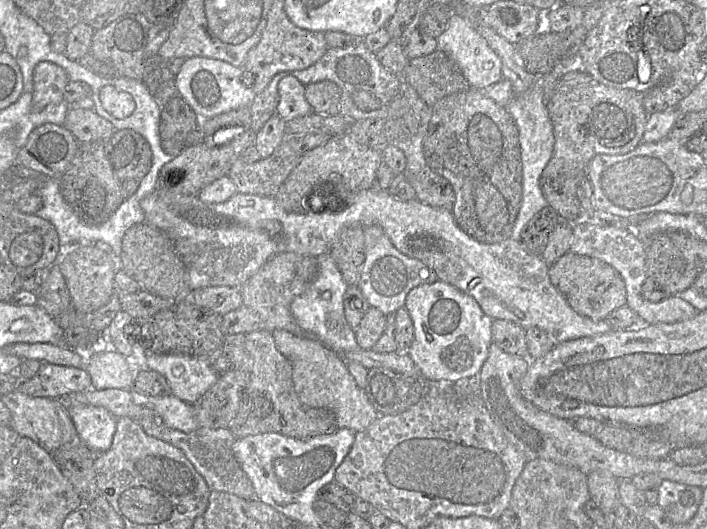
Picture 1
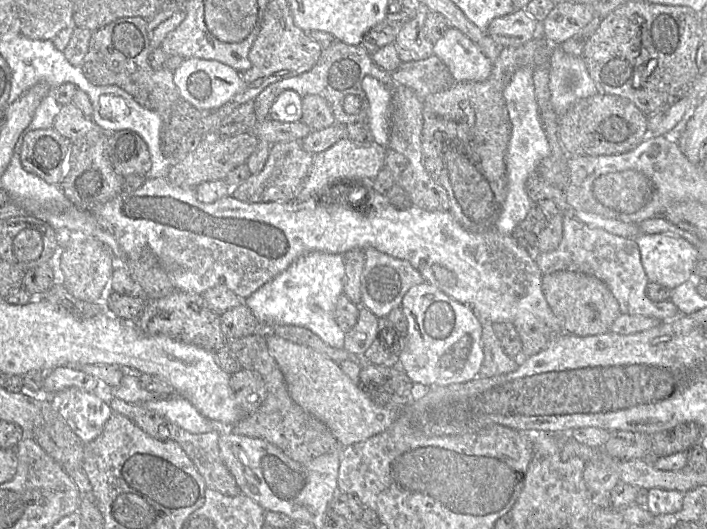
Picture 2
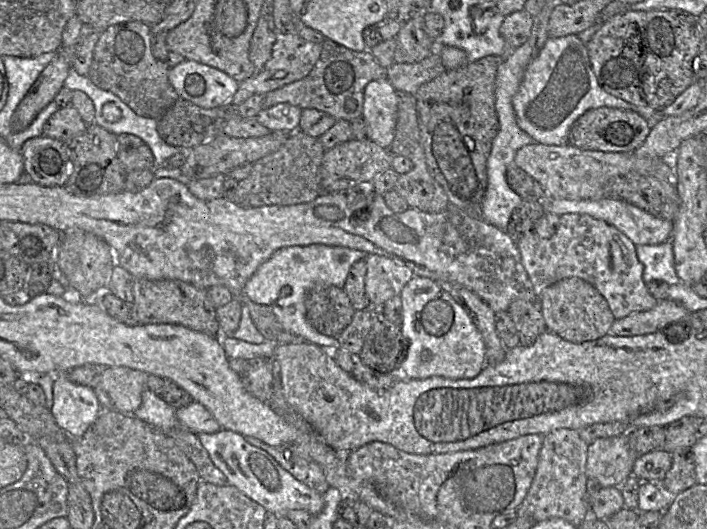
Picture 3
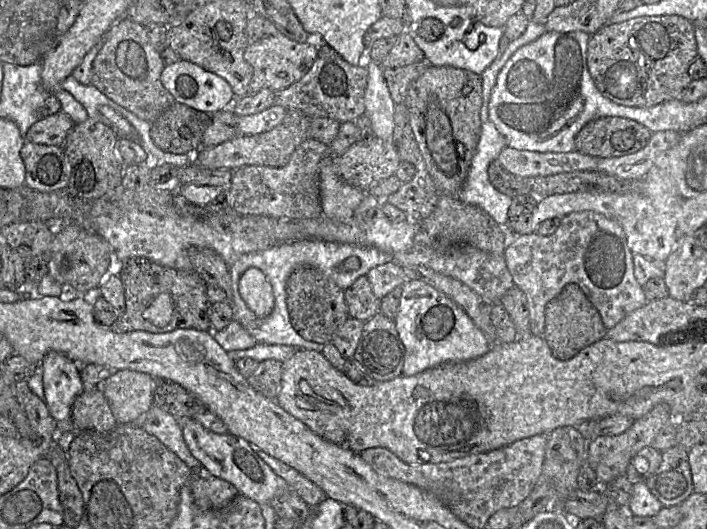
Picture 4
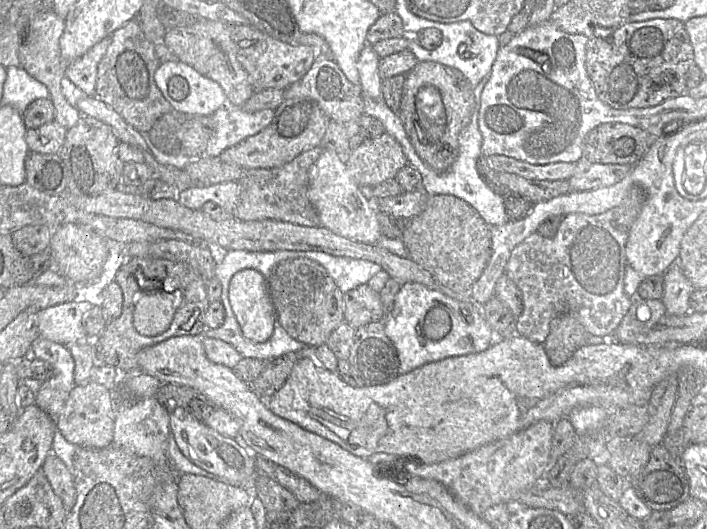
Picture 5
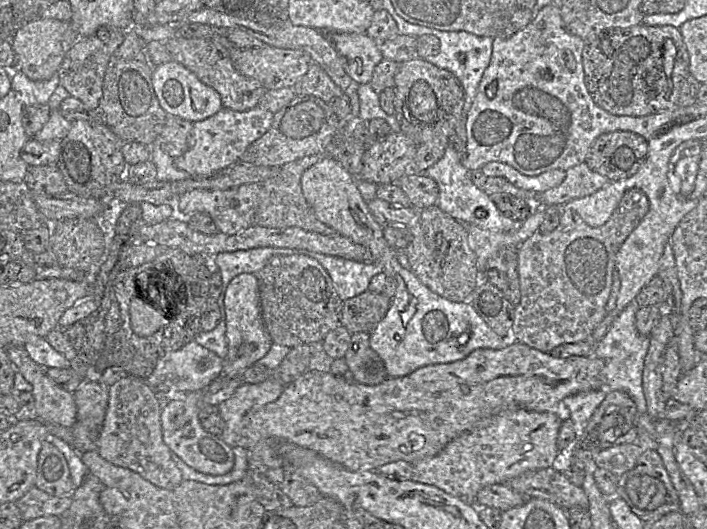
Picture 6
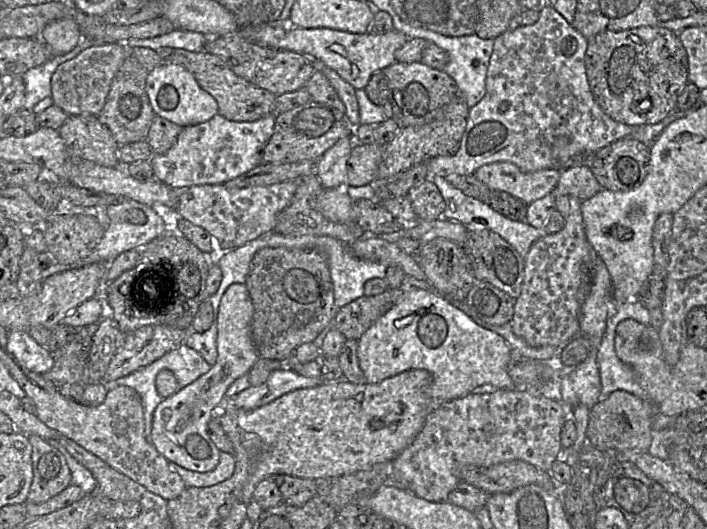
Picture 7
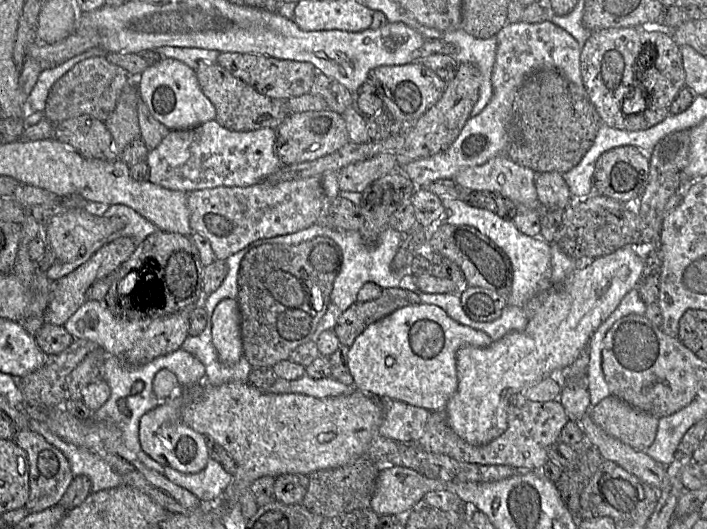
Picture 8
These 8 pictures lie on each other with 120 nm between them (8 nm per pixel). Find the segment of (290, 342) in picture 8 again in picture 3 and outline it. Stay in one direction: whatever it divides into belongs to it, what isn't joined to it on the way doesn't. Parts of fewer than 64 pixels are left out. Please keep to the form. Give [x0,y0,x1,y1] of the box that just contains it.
[303,284,354,338]

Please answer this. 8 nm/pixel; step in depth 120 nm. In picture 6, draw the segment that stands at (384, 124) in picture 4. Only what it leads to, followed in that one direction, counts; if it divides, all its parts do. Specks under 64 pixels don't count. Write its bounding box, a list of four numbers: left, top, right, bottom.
[322,33,384,85]

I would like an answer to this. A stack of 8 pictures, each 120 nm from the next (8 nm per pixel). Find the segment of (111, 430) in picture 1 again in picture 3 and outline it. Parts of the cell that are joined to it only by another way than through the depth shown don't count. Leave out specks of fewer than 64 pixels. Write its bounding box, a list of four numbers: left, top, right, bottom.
[51,373,102,439]

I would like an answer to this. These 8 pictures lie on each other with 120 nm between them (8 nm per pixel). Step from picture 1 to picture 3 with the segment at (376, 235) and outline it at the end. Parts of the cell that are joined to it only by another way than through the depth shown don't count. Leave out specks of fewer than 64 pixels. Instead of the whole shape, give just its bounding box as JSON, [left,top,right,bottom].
[365,254,416,312]

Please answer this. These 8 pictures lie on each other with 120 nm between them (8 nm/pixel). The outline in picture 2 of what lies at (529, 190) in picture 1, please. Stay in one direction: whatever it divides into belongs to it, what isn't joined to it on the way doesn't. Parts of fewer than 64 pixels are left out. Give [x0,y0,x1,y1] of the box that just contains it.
[495,68,551,235]

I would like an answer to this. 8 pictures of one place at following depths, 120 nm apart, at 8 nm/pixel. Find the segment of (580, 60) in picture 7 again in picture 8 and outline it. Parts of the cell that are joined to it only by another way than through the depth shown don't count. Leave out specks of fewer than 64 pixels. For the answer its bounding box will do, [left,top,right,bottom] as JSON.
[399,20,584,188]

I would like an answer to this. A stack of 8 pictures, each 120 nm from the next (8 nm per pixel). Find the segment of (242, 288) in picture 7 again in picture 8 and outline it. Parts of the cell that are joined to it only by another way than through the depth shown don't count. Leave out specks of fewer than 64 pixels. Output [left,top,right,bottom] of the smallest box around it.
[139,299,243,474]

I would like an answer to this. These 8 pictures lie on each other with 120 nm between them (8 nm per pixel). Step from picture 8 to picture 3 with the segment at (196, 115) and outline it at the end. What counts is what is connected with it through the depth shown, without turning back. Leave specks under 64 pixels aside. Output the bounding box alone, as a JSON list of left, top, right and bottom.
[168,59,238,108]

